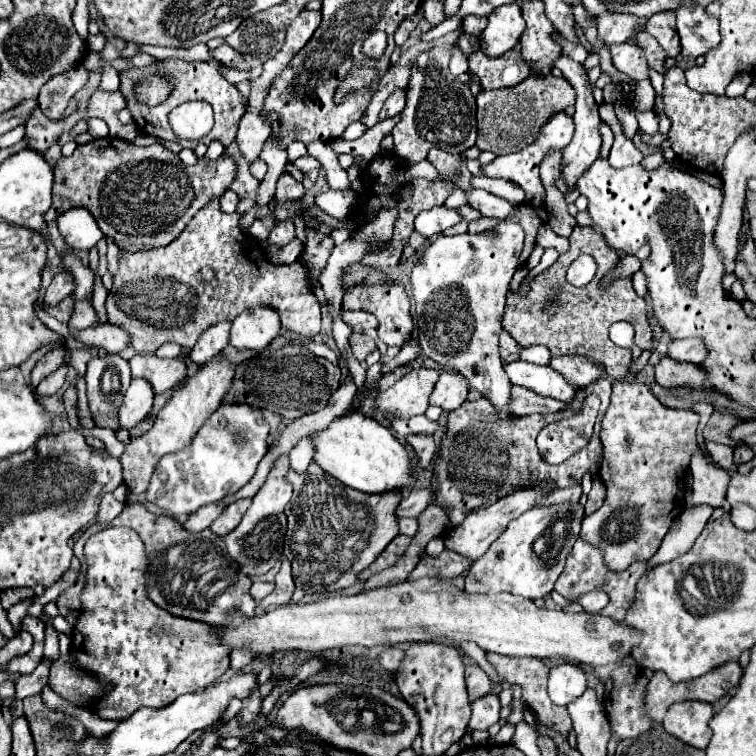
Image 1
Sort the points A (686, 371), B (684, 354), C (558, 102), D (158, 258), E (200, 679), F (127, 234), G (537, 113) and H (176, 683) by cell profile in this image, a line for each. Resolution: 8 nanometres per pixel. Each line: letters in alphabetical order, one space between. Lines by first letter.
A
B
C G
D
E H
F

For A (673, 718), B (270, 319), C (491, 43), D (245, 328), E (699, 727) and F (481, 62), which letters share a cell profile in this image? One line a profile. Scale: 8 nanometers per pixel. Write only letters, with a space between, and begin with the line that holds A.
A E
B D
C
F

